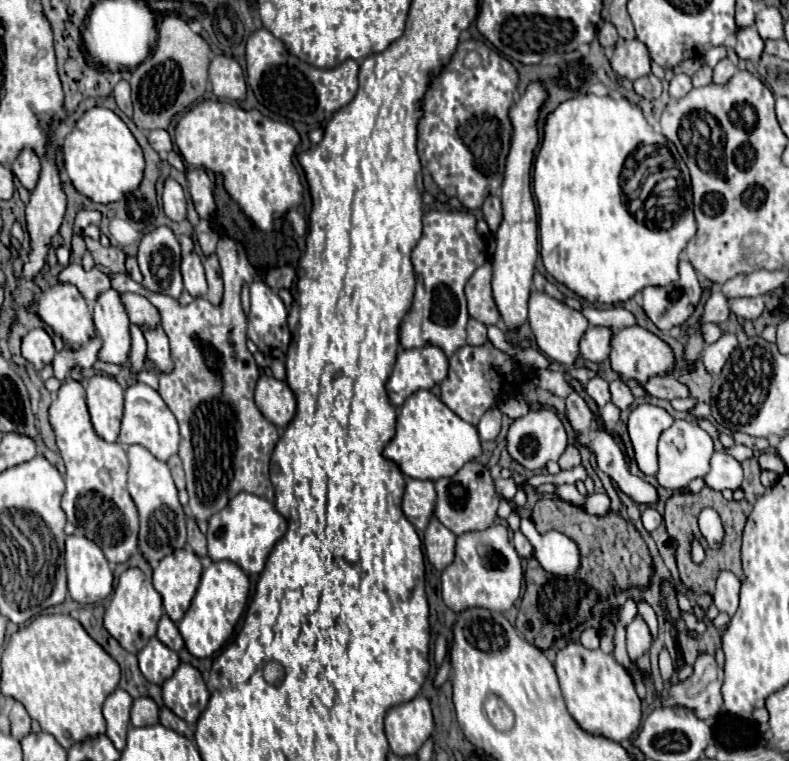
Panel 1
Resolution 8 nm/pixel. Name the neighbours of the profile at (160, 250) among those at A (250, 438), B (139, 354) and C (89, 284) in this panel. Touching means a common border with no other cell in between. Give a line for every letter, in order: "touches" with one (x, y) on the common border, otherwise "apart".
A: touches (159, 291)
B: apart
C: apart

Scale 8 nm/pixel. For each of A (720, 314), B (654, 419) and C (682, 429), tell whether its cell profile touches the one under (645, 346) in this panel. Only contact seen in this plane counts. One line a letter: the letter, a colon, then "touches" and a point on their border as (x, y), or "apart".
A: apart
B: apart
C: apart

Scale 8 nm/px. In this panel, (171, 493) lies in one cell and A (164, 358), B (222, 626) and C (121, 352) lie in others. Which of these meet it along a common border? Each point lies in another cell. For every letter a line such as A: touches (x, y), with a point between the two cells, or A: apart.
A: apart
B: apart
C: apart

